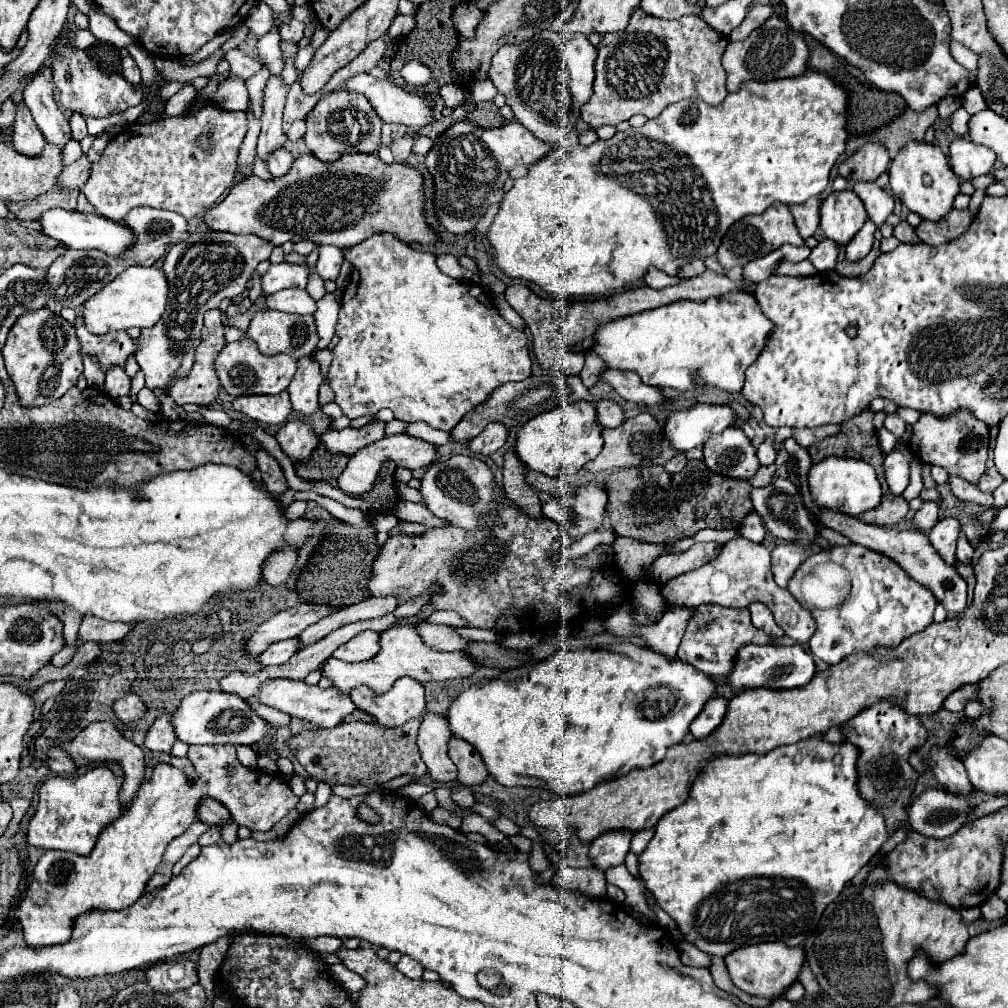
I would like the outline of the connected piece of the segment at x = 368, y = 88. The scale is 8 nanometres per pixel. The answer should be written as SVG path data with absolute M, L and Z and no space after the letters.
M360 73L350 79L344 89L366 95L386 123L402 123L406 127L420 129L436 121L434 107L430 107L424 97L408 93L402 87L390 83L388 79L376 79L368 73Z

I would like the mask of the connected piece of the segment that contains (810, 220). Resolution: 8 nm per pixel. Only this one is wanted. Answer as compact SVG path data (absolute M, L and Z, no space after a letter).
M810 197L802 205L790 205L790 211L794 215L794 223L798 227L798 233L806 239L812 237L818 229L818 215L820 215L820 201L818 197Z

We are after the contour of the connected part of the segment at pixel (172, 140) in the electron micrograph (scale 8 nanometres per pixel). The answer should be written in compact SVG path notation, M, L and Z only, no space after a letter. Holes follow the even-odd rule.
M206 105L192 117L178 115L148 125L132 123L108 143L102 157L92 165L82 193L96 207L98 215L112 221L122 221L134 207L166 209L186 219L200 217L232 185L246 131L248 121L244 111L222 111L216 105ZM206 125L214 127L212 143L216 147L212 151L202 151L196 145L196 137Z

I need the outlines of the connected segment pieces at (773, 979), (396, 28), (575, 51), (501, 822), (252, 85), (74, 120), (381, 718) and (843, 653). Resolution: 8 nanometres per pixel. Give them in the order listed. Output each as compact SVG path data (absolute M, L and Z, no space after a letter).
M760 943L760 945L748 945L748 947L732 951L724 959L724 963L736 987L740 987L742 991L754 997L774 999L774 997L784 995L786 989L798 979L804 959L806 959L804 947L786 947L780 943Z
M398 15L394 19L394 23L392 23L392 27L388 29L388 37L390 39L398 39L402 35L408 35L414 25L416 25L416 17L414 15Z
M542 31L530 41L524 41L520 45L504 45L492 59L490 67L490 81L506 97L506 105L514 111L514 117L518 123L528 127L540 141L552 143L558 147L560 143L568 141L576 133L576 123L580 121L580 111L588 103L588 97L592 95L592 83L594 83L594 61L596 61L596 49L590 45L586 37L574 37L568 45L562 45L562 39L556 31Z
M502 814L494 820L493 825L507 836L517 835L520 832L520 827Z
M262 67L246 82L249 97L252 99L252 105L254 105L254 115L258 119L260 119L260 109L262 109L262 89L264 89L264 83L268 81L268 77L270 77L270 71L266 67Z
M74 113L74 115L70 117L70 127L72 127L72 135L74 135L76 141L80 141L80 139L84 139L84 137L88 135L88 131L86 131L86 121L84 121L84 117L80 117L78 113Z
M398 679L386 693L372 693L372 689L352 689L352 701L366 711L376 723L386 727L400 727L412 717L424 715L424 687L410 679Z
M848 545L848 547L834 547L832 551L822 551L818 555L812 555L806 559L796 573L790 579L788 591L812 611L814 621L816 621L816 633L810 641L810 651L826 661L828 665L836 665L848 655L862 651L862 653L872 653L874 649L894 649L900 641L906 637L918 633L920 629L926 629L932 623L932 613L936 607L934 595L910 579L892 559L886 555L866 549L862 545Z

